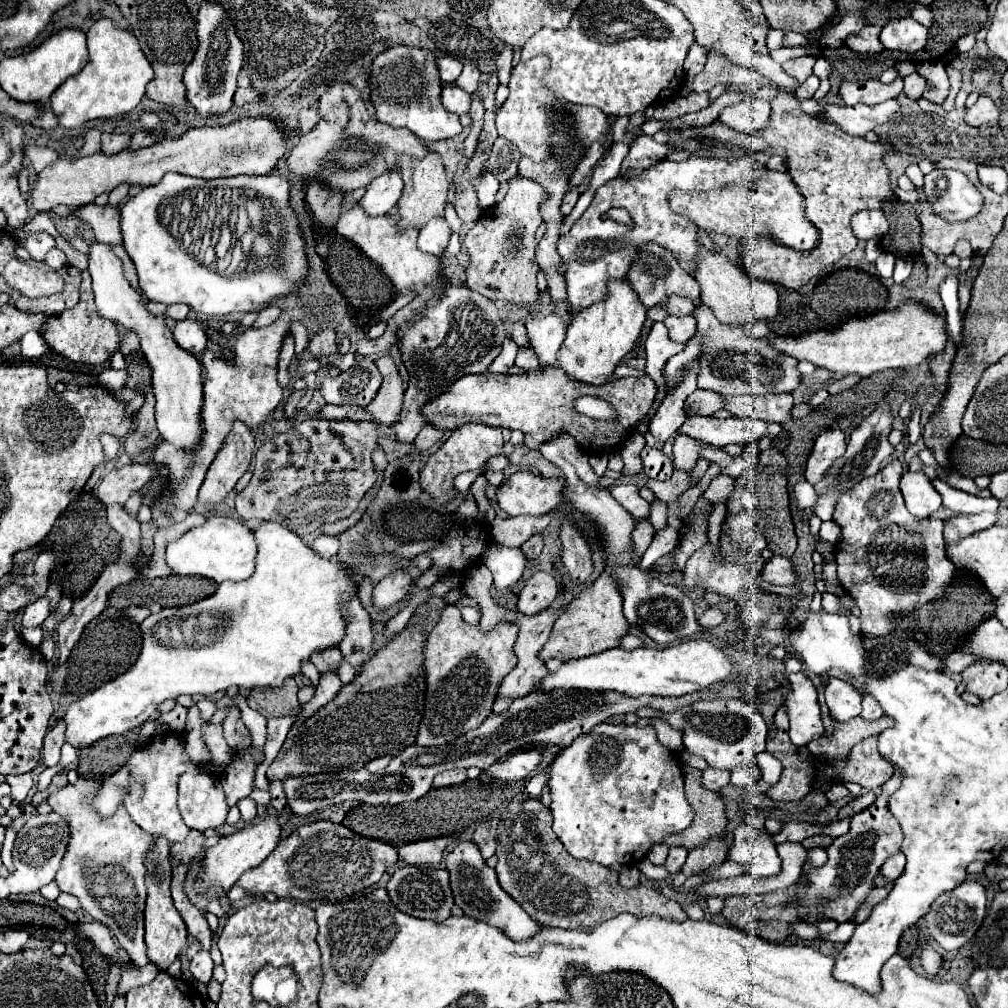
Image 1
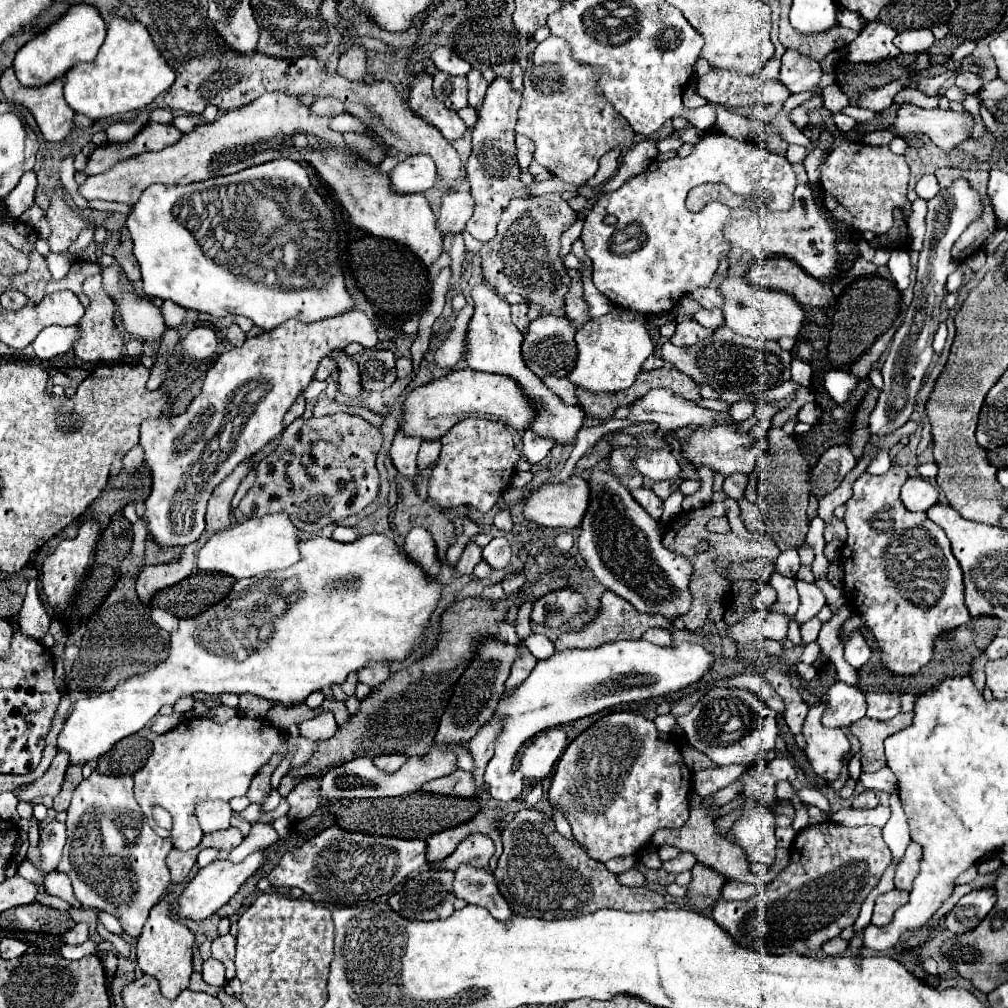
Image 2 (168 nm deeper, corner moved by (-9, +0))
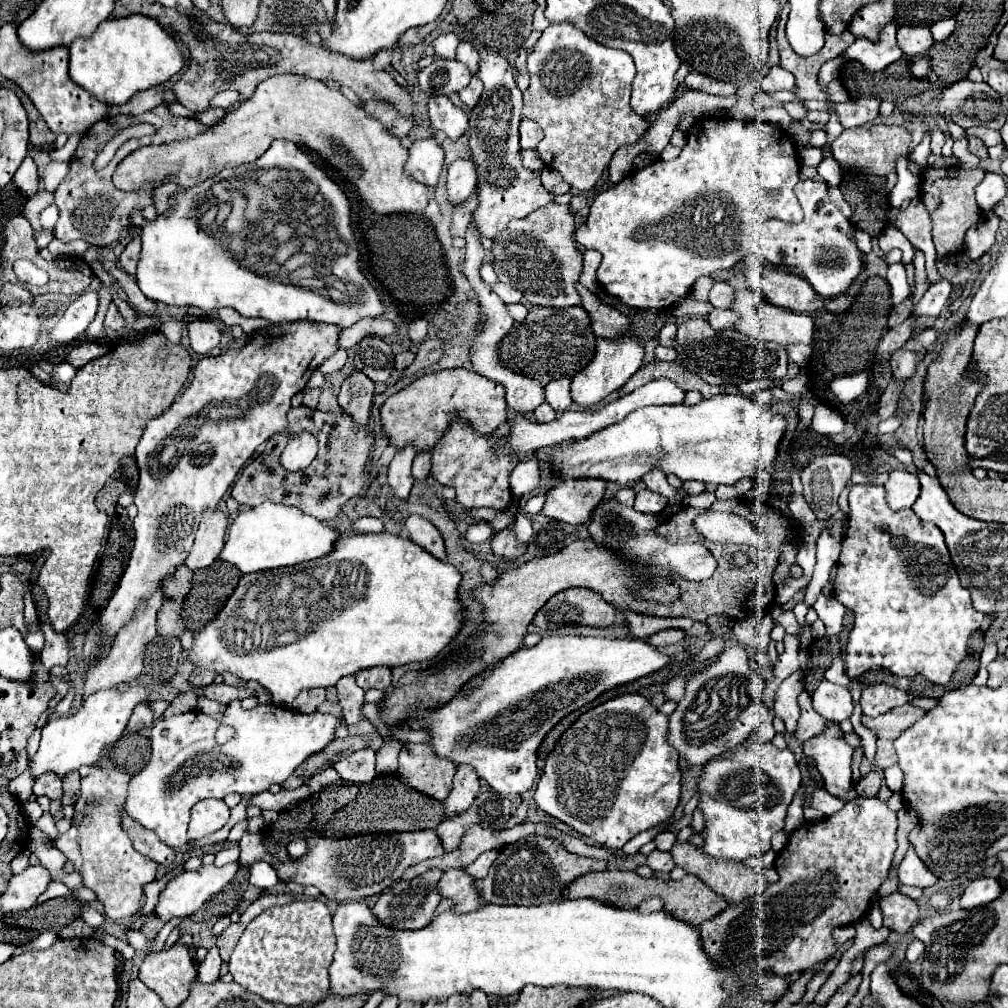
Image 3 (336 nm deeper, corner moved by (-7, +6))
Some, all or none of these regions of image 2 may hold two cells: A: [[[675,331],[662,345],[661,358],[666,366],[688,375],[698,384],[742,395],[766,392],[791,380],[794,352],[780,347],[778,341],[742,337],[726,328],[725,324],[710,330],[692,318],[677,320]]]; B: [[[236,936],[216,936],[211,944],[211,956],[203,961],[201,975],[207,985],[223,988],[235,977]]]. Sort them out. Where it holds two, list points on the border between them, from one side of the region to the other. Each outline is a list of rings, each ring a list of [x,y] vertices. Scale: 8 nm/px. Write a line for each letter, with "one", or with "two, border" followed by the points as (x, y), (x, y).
A: two, border (713, 330), (706, 337), (688, 346), (674, 346), (669, 340)
B: two, border (210, 956), (217, 958), (224, 965), (224, 975), (227, 981)

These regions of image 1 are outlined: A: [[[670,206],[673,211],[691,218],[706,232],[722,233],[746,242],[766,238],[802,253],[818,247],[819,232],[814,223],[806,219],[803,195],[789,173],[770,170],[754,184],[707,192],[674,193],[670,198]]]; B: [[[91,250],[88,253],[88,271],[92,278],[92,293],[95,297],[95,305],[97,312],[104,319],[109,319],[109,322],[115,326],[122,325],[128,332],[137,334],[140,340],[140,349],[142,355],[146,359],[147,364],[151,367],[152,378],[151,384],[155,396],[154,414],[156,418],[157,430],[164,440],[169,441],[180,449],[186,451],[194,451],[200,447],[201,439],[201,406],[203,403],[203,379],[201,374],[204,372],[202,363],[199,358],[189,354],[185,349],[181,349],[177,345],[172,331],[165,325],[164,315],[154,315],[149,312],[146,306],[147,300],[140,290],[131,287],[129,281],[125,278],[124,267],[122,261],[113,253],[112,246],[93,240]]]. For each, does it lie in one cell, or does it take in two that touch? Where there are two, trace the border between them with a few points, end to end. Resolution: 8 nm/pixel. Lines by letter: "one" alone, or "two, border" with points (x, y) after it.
A: one
B: one

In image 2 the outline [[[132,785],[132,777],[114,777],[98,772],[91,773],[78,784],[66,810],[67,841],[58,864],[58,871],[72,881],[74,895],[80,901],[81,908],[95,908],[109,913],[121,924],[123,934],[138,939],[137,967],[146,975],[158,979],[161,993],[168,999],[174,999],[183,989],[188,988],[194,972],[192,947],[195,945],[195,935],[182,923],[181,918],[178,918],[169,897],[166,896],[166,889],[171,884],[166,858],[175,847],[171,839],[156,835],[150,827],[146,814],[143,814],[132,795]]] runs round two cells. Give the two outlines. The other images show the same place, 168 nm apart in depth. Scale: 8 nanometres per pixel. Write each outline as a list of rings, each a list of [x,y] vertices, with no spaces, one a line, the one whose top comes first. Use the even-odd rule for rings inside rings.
[[[98,772],[78,784],[66,810],[67,841],[58,871],[72,881],[81,908],[109,913],[121,924],[123,934],[138,939],[150,910],[171,884],[166,858],[175,847],[150,827],[132,795],[132,785],[132,777]]]
[[[163,896],[159,903],[150,910],[136,945],[137,967],[146,975],[158,979],[161,993],[168,999],[176,998],[183,989],[188,988],[192,967],[192,950],[195,935],[187,925],[178,918],[168,896]]]

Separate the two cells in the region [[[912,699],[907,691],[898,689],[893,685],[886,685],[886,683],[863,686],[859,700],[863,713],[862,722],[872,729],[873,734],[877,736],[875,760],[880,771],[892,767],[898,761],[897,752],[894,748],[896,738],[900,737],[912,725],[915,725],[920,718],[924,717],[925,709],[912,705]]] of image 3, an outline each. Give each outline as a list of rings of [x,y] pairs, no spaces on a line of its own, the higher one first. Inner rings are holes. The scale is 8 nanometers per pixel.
[[[886,683],[870,684],[863,686],[859,705],[861,705],[863,716],[876,718],[888,713],[895,707],[902,707],[906,703],[911,703],[912,699],[907,691],[898,689],[893,685],[886,685]]]
[[[906,703],[876,718],[862,717],[862,722],[877,736],[876,764],[879,770],[892,767],[898,761],[894,743],[908,728],[924,717],[925,709]]]

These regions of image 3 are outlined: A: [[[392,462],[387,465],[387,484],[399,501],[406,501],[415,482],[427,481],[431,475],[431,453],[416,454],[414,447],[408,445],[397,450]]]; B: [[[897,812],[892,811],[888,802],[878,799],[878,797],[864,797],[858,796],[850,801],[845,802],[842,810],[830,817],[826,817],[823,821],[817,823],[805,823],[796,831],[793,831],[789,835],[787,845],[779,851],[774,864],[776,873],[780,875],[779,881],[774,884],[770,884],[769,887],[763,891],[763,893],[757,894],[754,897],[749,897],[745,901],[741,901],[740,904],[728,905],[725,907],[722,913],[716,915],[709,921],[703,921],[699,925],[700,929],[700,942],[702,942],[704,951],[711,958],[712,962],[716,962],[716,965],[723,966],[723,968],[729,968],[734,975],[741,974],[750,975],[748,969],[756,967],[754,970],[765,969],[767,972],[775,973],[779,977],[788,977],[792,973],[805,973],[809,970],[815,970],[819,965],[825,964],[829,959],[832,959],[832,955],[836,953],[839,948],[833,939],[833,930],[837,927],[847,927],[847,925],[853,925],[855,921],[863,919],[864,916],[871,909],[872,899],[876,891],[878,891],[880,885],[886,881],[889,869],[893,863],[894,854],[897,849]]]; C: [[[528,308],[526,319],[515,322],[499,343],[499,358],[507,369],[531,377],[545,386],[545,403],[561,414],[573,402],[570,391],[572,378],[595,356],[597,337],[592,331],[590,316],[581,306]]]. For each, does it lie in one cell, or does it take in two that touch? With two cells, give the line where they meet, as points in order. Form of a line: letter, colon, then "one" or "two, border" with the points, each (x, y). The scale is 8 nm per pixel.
A: two, border (417, 454), (410, 467), (411, 475), (415, 481)
B: one
C: two, border (570, 380), (567, 377), (561, 377), (551, 380), (545, 386)

